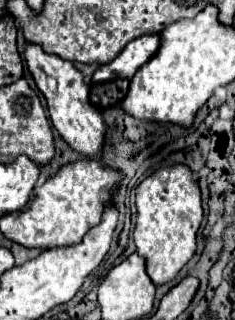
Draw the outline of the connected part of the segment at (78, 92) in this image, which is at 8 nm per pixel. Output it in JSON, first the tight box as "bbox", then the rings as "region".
{"bbox":[23,42,105,158],"region":[[[31,42],[25,44],[23,56],[25,56],[27,68],[29,68],[37,88],[41,90],[41,94],[47,100],[49,118],[51,118],[55,130],[63,136],[63,140],[73,150],[77,150],[89,158],[99,156],[101,146],[103,146],[105,124],[103,124],[103,116],[99,114],[99,110],[89,102],[89,86],[83,82],[83,74],[69,60],[45,54],[41,46],[33,46]]]}

